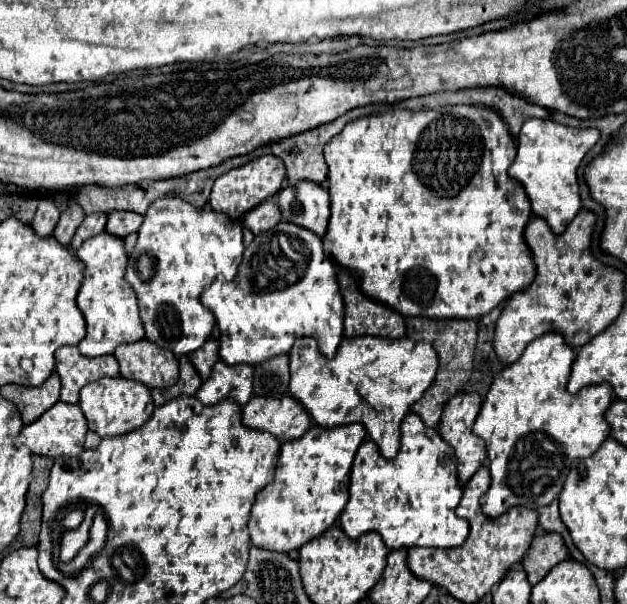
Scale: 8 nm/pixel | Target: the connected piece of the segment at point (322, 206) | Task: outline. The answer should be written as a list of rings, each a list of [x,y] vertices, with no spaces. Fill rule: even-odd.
[[[299,180],[299,184],[279,190],[275,200],[283,220],[309,228],[317,236],[325,234],[331,216],[331,200],[327,188],[315,184],[313,180]]]

